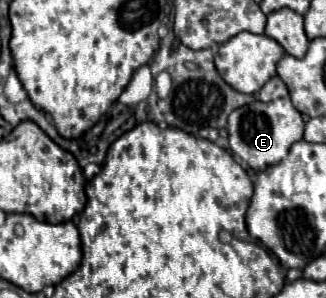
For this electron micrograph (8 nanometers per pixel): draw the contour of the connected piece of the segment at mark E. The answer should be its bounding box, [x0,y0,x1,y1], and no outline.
[227,98,305,172]

